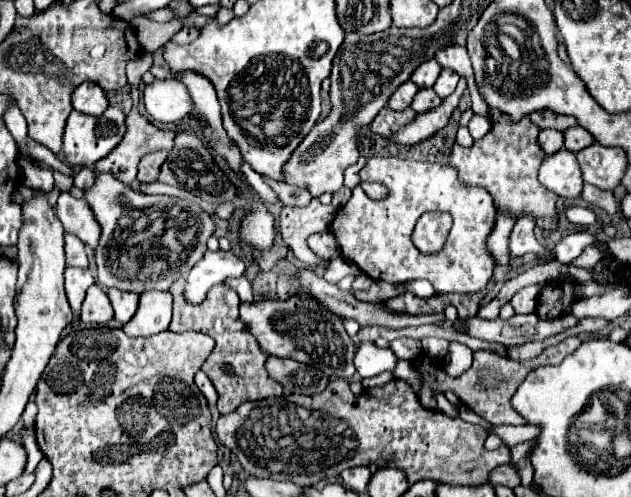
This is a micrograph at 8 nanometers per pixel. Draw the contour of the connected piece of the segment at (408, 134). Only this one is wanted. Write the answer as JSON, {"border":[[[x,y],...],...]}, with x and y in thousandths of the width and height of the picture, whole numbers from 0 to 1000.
{"border":[[[731,155],[719,187],[713,195],[707,195],[697,215],[691,215],[688,223],[662,227],[656,247],[637,256],[637,264],[631,264],[631,272],[621,272],[618,280],[628,288],[637,288],[637,292],[653,292],[653,288],[666,288],[666,284],[685,276],[691,264],[697,264],[710,247],[710,235],[723,219],[739,177],[739,159]]]}

